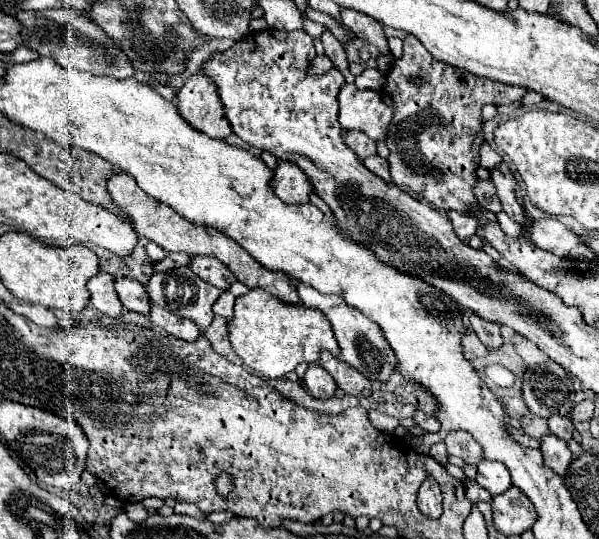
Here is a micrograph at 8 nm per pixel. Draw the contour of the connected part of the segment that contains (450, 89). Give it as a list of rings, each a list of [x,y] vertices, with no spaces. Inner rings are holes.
[[[406,35],[404,55],[402,59],[394,61],[394,67],[386,73],[386,81],[388,85],[382,91],[382,99],[394,111],[390,137],[386,141],[390,149],[388,163],[394,183],[410,189],[436,209],[454,209],[466,215],[468,207],[478,205],[472,187],[476,183],[478,149],[484,141],[480,109],[486,103],[510,105],[520,101],[526,89],[476,77],[450,67],[434,59],[422,47],[422,43],[414,39],[414,35]],[[410,75],[422,77],[424,85],[410,85]]]

